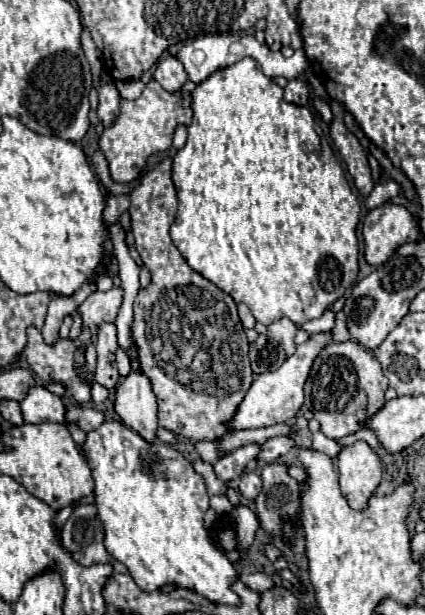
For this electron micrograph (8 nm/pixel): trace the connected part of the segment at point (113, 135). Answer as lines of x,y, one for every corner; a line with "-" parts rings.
151,79
137,99
133,101
121,99
121,113
115,125
105,129
99,141
99,149
103,151
109,163
111,179
117,183
133,181
147,165
147,159
153,153
171,149
173,133
177,125
185,125
185,127
191,125
191,93
183,95
181,89
173,93
165,91
155,79

